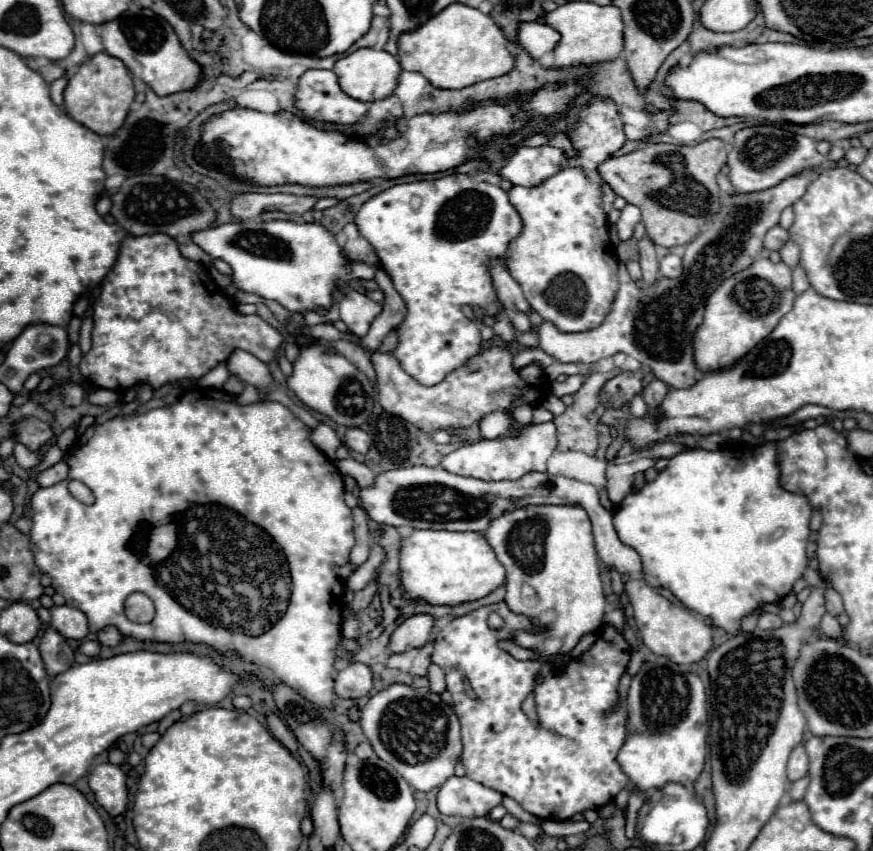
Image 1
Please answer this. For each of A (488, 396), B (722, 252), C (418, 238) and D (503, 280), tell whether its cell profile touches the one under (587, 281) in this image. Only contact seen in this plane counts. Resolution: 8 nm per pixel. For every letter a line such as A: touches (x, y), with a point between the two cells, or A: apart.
A: apart
B: touches (605, 314)
C: touches (520, 220)
D: touches (516, 282)

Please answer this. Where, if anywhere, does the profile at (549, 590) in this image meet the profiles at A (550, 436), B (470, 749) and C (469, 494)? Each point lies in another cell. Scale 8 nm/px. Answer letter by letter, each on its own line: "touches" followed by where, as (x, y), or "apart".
A: apart
B: touches (521, 615)
C: touches (559, 505)

